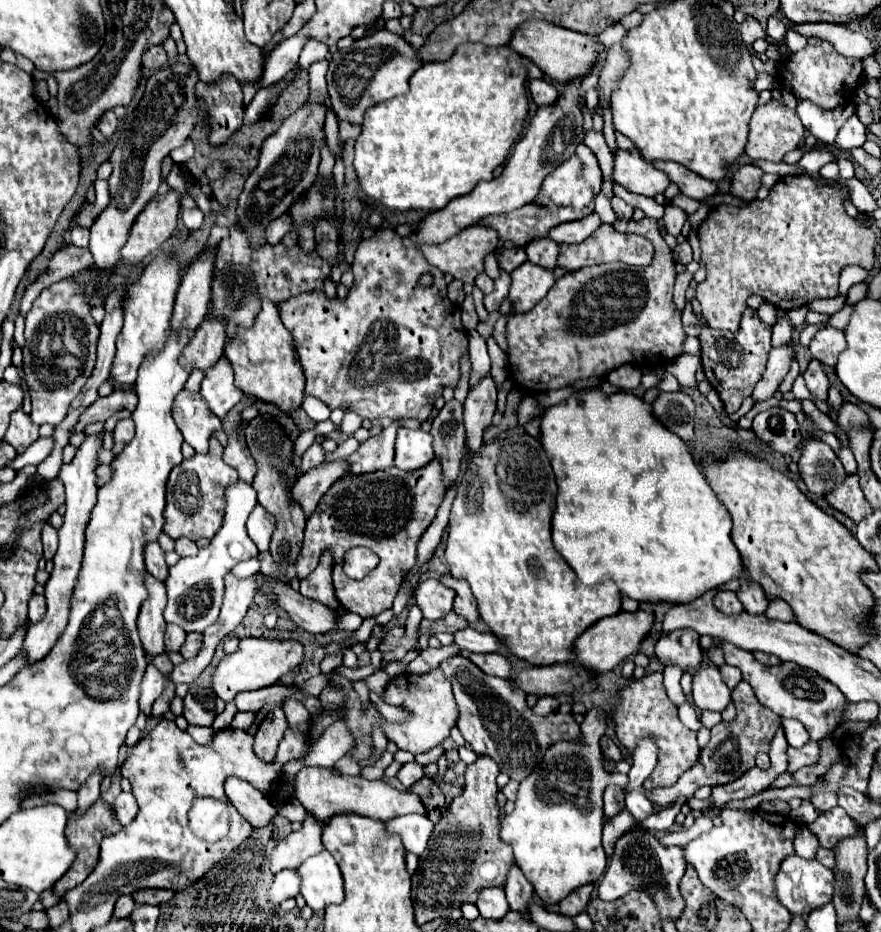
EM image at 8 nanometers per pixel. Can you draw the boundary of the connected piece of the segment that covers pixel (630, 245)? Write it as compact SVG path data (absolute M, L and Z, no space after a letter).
M602 224L592 236L588 236L588 240L580 242L580 244L560 244L560 254L558 254L558 268L564 268L568 272L580 270L584 266L594 266L594 264L602 264L602 262L624 262L630 266L648 266L652 262L654 256L654 248L652 244L638 234L620 234L616 232L610 224Z

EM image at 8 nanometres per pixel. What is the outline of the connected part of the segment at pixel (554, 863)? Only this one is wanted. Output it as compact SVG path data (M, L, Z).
M594 706L582 722L584 742L552 744L542 764L520 782L516 808L502 818L500 838L512 846L516 864L528 876L534 892L544 906L558 904L568 892L584 884L594 884L606 870L606 854L602 848L602 794L612 782L624 782L626 776L608 774L602 768L600 738L606 730L608 714Z

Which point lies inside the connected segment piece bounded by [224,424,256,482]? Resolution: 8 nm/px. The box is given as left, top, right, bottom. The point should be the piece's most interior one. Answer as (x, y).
(235, 454)

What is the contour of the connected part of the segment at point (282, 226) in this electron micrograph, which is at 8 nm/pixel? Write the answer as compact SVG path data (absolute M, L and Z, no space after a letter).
M284 214L266 226L266 242L278 244L290 230L292 230L292 218L288 214Z

